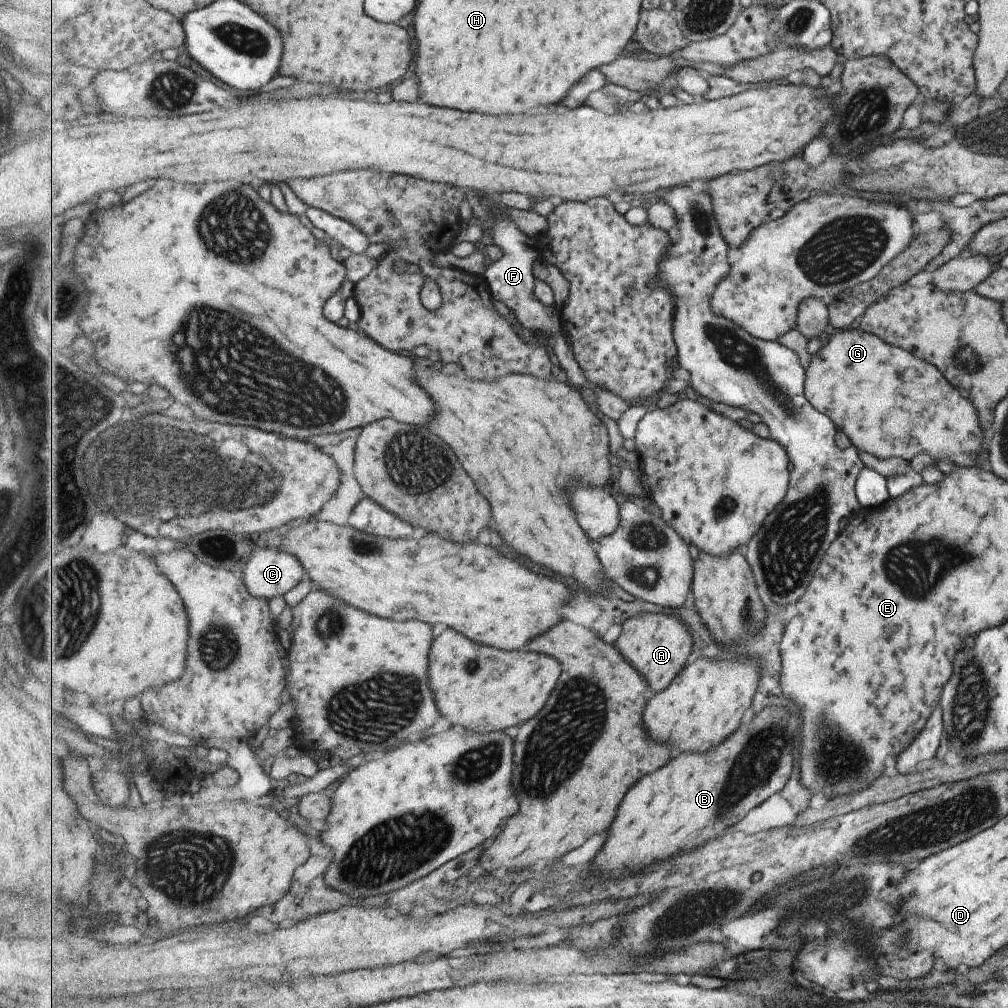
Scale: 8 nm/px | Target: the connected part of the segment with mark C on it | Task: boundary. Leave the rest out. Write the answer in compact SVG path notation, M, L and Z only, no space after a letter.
M259 544L247 559L240 576L251 596L270 600L284 596L307 574L297 555Z

